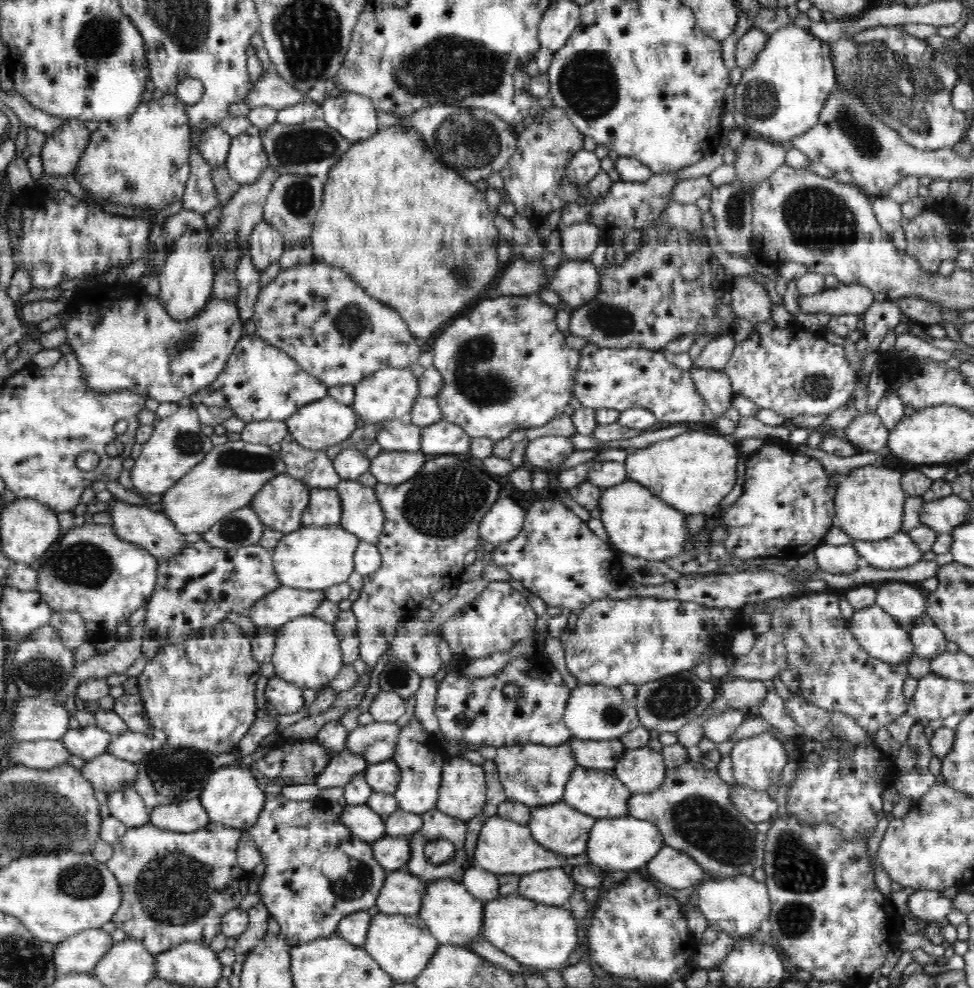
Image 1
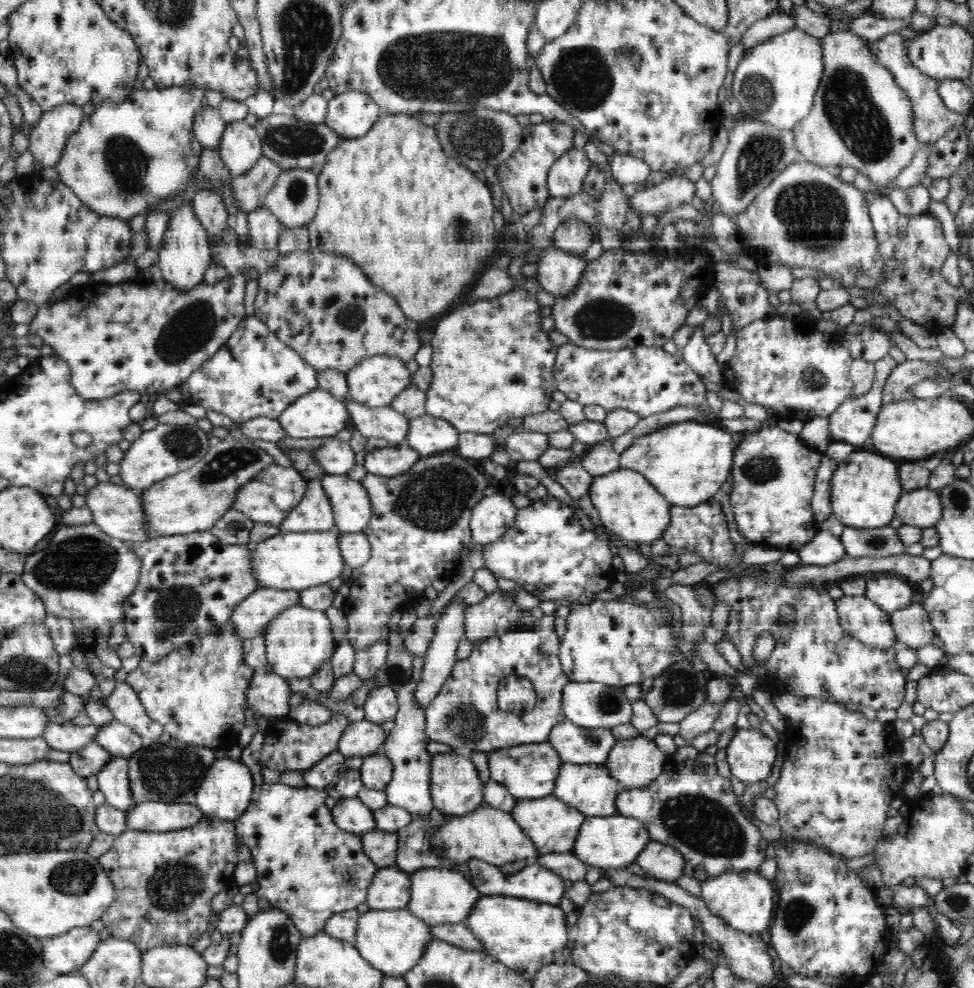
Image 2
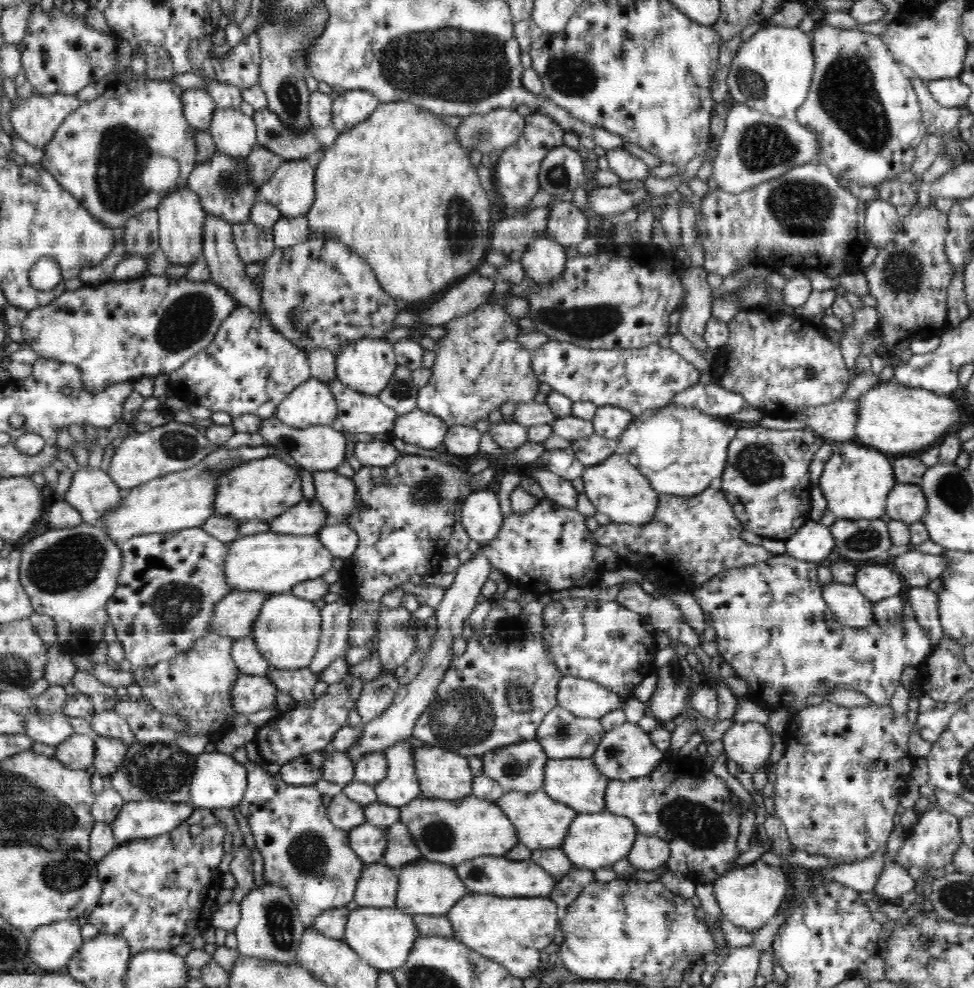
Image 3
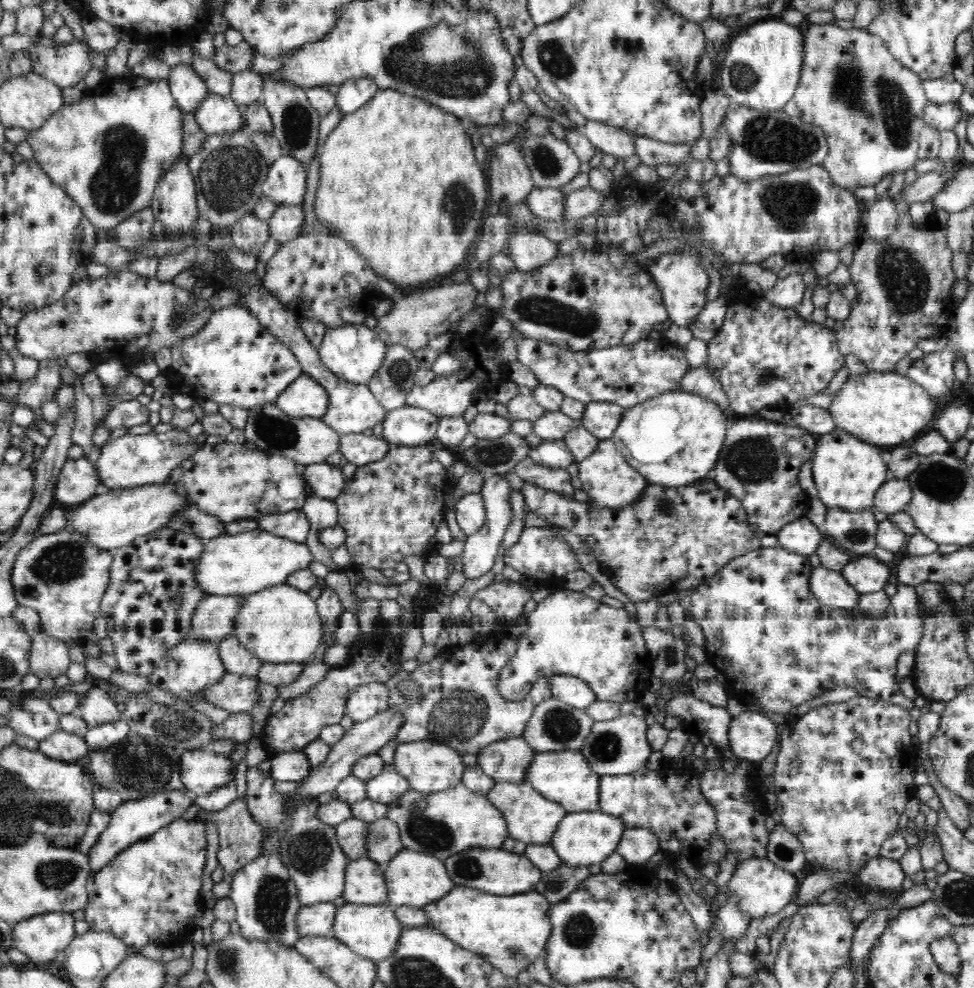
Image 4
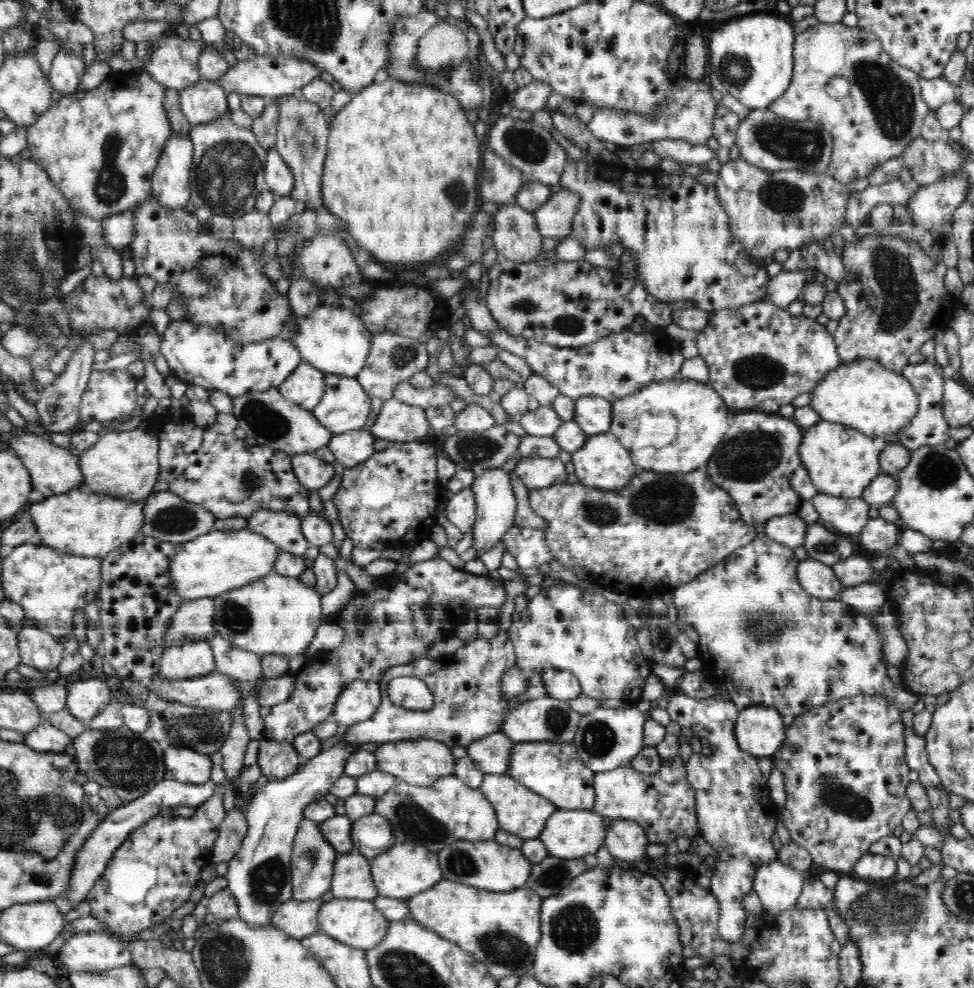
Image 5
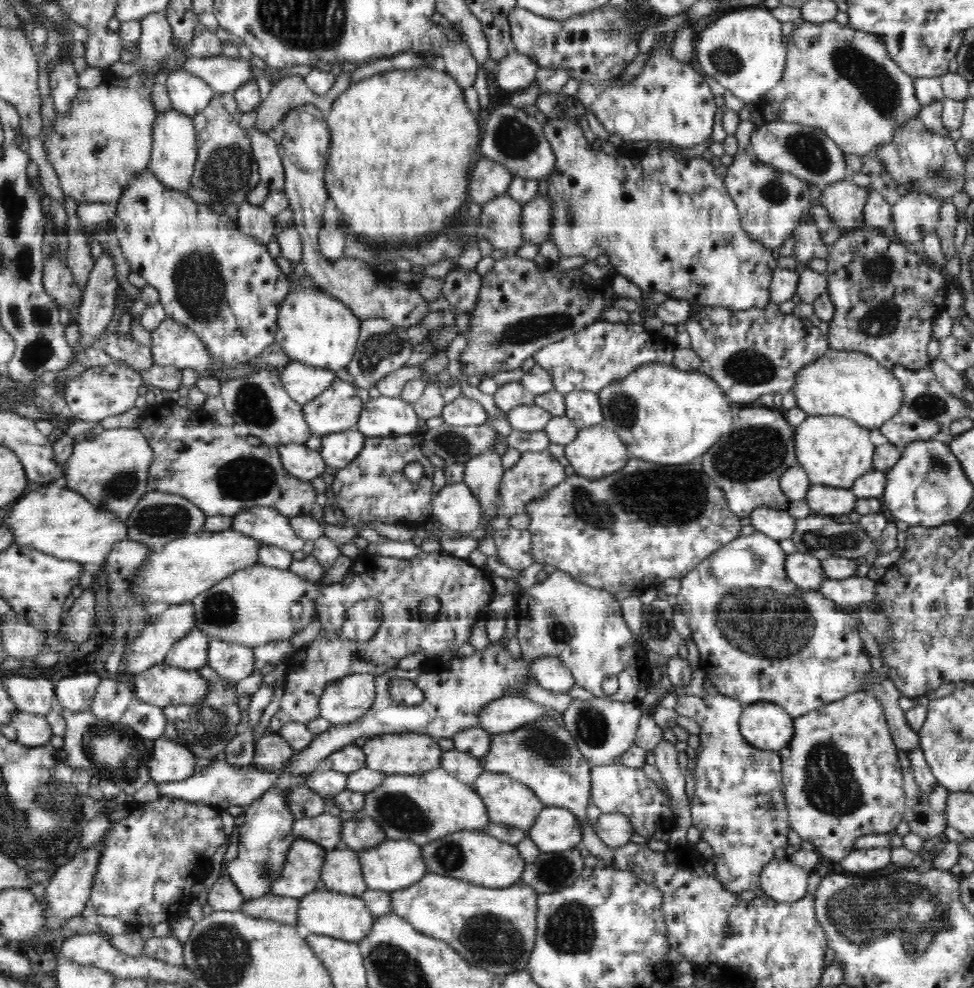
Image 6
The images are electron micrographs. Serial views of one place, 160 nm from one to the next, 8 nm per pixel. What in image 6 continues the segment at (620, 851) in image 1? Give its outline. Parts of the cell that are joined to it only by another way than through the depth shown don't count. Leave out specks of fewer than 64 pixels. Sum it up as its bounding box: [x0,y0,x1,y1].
[529,807,583,853]

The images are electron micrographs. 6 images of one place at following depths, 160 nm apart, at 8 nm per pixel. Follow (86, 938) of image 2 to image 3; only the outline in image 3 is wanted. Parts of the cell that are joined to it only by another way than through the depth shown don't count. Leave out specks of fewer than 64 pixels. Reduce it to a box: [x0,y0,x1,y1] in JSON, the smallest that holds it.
[28,921,84,970]

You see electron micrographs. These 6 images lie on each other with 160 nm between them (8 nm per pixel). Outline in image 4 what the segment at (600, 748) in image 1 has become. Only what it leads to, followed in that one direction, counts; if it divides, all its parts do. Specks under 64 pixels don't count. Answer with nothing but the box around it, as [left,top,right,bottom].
[521,696,595,752]

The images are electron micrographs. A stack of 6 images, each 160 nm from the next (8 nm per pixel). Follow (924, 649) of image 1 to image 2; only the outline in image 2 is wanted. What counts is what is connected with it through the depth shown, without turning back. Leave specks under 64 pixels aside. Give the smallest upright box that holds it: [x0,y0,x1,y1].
[889,601,935,649]

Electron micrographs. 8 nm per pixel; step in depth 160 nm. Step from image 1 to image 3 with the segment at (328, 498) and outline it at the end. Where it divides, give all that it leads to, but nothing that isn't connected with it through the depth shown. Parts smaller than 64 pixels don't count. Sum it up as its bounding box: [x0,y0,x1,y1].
[268,499,327,535]

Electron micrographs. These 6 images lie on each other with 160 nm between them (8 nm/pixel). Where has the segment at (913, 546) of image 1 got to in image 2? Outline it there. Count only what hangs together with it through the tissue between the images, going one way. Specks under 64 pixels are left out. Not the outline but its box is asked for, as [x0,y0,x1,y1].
[840,526,906,558]

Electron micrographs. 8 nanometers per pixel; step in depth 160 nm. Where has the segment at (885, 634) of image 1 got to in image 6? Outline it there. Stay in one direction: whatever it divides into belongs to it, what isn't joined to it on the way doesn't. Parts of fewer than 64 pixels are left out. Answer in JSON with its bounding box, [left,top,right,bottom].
[785,551,826,591]

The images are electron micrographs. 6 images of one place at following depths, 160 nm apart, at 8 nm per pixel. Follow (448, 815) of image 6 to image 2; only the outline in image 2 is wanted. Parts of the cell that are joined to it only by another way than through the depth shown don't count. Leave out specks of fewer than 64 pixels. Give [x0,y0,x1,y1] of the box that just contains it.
[430,804,540,867]

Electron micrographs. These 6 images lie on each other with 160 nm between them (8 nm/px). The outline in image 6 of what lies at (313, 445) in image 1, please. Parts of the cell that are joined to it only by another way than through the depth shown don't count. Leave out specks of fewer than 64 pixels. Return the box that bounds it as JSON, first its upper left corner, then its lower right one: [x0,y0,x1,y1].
[280,360,336,405]

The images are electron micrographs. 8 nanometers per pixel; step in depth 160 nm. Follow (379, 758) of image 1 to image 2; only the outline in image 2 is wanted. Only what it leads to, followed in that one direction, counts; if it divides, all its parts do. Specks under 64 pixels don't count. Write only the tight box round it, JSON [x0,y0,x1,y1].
[337,719,386,757]

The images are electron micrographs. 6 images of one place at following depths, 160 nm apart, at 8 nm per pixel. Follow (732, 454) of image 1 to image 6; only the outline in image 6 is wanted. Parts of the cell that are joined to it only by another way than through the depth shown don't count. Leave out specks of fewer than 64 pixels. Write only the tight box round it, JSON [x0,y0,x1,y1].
[597,363,735,464]

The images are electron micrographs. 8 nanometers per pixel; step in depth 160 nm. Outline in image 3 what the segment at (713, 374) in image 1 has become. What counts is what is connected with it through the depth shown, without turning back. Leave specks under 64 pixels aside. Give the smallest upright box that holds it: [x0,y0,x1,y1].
[678,268,713,354]

